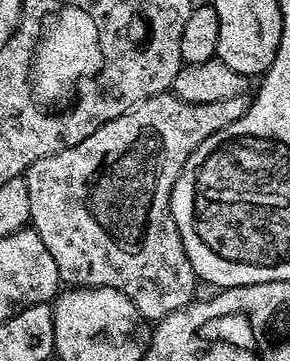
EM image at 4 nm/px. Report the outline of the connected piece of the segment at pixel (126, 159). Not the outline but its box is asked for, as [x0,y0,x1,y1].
[24,92,250,320]

